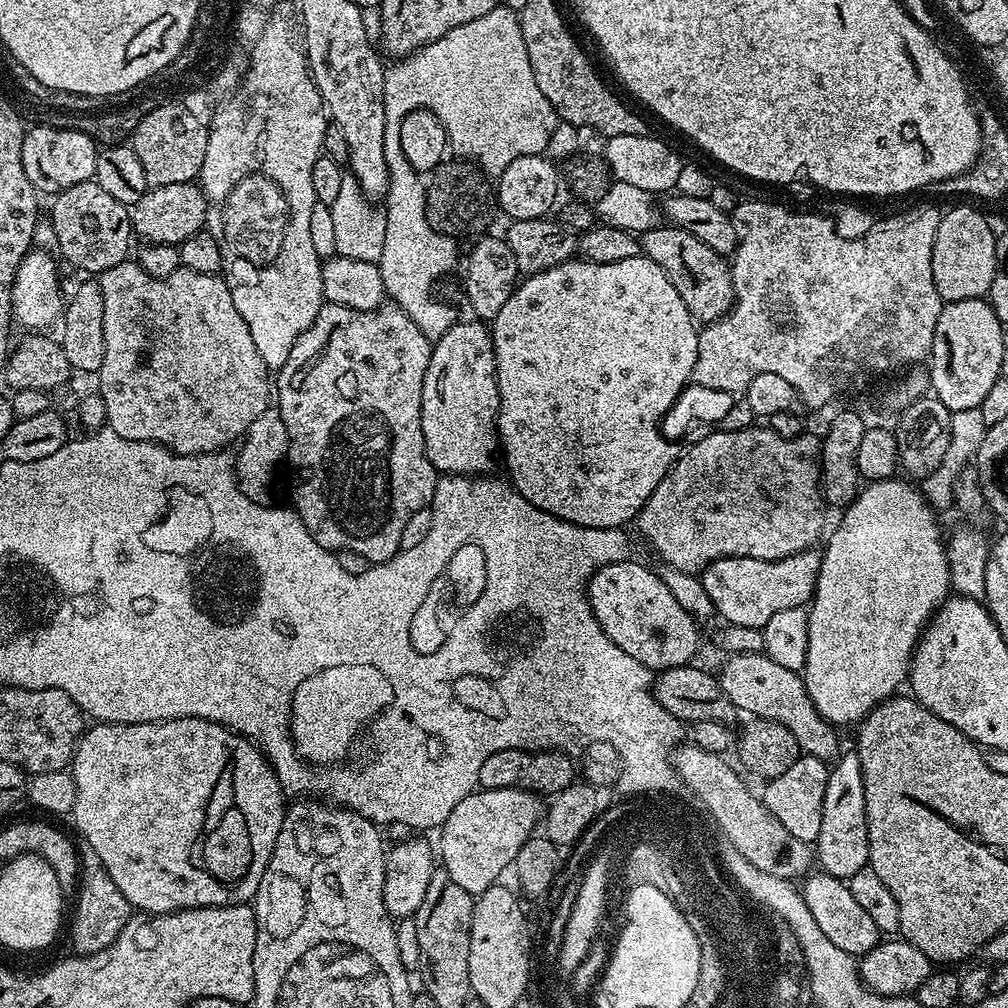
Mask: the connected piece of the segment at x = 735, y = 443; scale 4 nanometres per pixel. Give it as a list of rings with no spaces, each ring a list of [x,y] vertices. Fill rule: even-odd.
[[[753,426],[737,432],[719,430],[709,432],[712,433],[702,437],[697,444],[690,445],[688,453],[685,456],[683,453],[677,459],[676,463],[672,465],[672,470],[666,474],[666,478],[662,478],[662,482],[658,482],[658,490],[654,490],[654,494],[650,494],[646,506],[642,506],[640,511],[638,517],[640,532],[648,539],[649,546],[661,556],[659,559],[683,572],[699,574],[710,562],[714,562],[718,558],[737,556],[738,558],[758,558],[759,560],[781,560],[813,547],[817,543],[815,540],[819,538],[820,531],[824,528],[824,510],[826,510],[824,490],[821,485],[821,437],[801,434],[794,438],[778,438],[778,434],[774,434],[766,426],[760,426],[760,428]]]

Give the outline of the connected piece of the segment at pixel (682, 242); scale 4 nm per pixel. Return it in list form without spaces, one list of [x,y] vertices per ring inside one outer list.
[[[657,226],[639,237],[643,255],[649,256],[654,263],[662,266],[666,278],[674,282],[674,290],[678,290],[682,302],[686,302],[686,310],[690,310],[693,320],[701,325],[721,320],[726,313],[732,311],[732,270],[729,261],[719,256],[706,242],[698,242],[694,234],[675,226]]]

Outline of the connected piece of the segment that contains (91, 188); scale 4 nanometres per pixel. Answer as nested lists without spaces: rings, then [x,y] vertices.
[[[95,179],[78,182],[66,190],[55,193],[50,221],[57,235],[56,248],[84,274],[99,274],[118,266],[129,259],[128,247],[134,241],[129,205],[118,202],[106,194]]]

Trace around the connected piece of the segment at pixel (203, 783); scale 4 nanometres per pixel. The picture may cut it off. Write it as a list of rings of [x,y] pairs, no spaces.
[[[202,718],[159,720],[157,724],[96,722],[81,735],[80,741],[76,744],[70,771],[76,787],[70,820],[76,823],[77,830],[84,835],[83,843],[94,846],[94,854],[98,854],[98,858],[102,858],[102,866],[106,866],[106,874],[114,878],[114,886],[122,890],[122,894],[133,909],[144,914],[159,914],[183,912],[186,908],[224,908],[227,904],[249,903],[255,897],[258,886],[262,882],[262,874],[272,857],[278,830],[282,830],[286,811],[286,793],[281,788],[271,764],[268,763],[267,756],[247,736],[239,736],[231,728],[223,728],[221,724]]]

